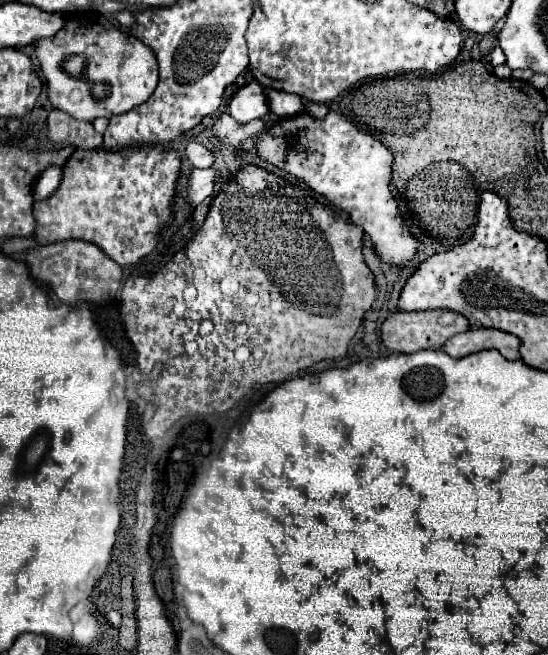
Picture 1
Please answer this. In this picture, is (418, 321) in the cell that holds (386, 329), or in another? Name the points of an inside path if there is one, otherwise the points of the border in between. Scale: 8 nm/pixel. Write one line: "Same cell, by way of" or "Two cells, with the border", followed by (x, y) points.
Same cell, by way of (403, 331)

